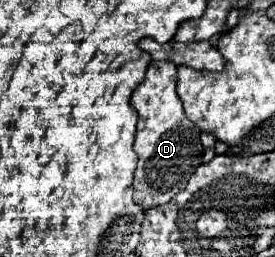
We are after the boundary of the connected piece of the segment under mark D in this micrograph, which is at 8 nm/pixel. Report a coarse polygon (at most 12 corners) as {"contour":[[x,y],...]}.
{"contour":[[151,62],[131,96],[135,202],[167,204],[203,162],[175,94],[177,66]]}

